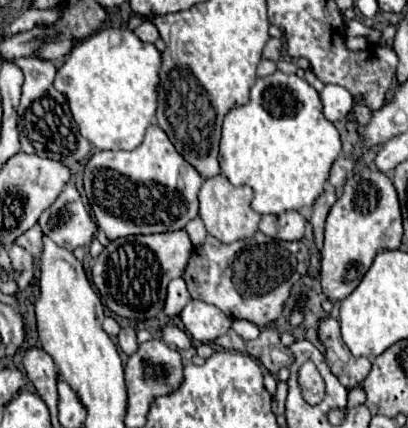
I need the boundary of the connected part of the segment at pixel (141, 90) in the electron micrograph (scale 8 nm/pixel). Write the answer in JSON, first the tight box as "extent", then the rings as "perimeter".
{"extent":[55,27,161,151],"perimeter":[[[105,27],[79,45],[71,49],[65,57],[65,63],[57,69],[55,89],[67,97],[69,109],[73,113],[75,123],[79,125],[81,135],[95,147],[95,149],[125,149],[131,151],[141,145],[145,129],[155,119],[157,109],[157,85],[159,85],[159,67],[161,67],[161,53],[155,49],[153,43],[143,43],[133,31],[121,27]]]}

